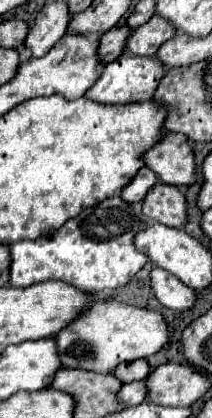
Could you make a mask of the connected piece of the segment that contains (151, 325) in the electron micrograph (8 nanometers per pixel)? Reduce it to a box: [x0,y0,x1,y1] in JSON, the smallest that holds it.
[55,301,173,373]

